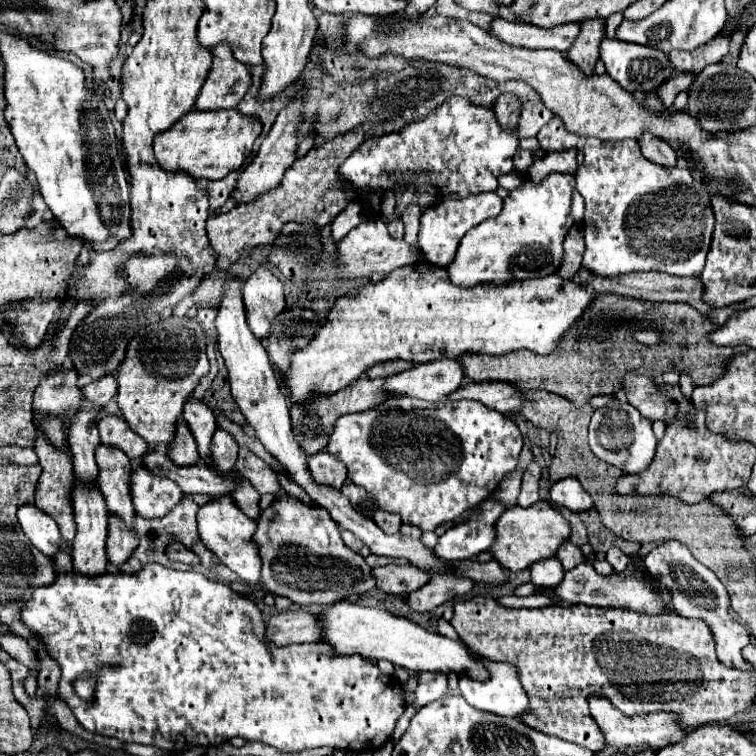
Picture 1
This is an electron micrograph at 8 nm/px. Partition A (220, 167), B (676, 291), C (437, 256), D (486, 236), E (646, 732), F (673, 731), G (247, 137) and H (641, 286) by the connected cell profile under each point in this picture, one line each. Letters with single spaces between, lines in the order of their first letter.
A G
B H
C
D
E F

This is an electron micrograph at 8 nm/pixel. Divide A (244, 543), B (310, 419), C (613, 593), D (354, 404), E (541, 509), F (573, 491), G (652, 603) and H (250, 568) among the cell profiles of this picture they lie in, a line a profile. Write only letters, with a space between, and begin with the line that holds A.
A H
B D
C G
E
F

